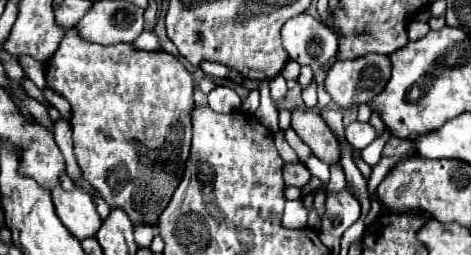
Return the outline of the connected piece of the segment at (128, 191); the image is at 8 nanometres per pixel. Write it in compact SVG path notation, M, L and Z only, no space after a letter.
M71 27L55 55L47 61L45 79L47 87L71 105L69 123L73 127L75 157L85 179L111 207L125 209L133 223L157 223L181 181L193 137L193 79L183 63L165 51L135 49L133 43L97 45L85 41L77 27Z

